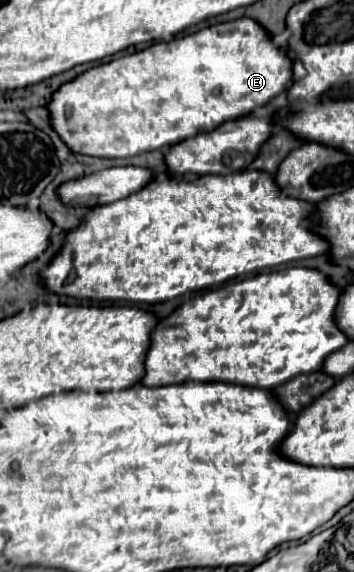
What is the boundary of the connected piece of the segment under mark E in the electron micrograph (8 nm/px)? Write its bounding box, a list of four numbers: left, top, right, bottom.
[49,18,293,158]

